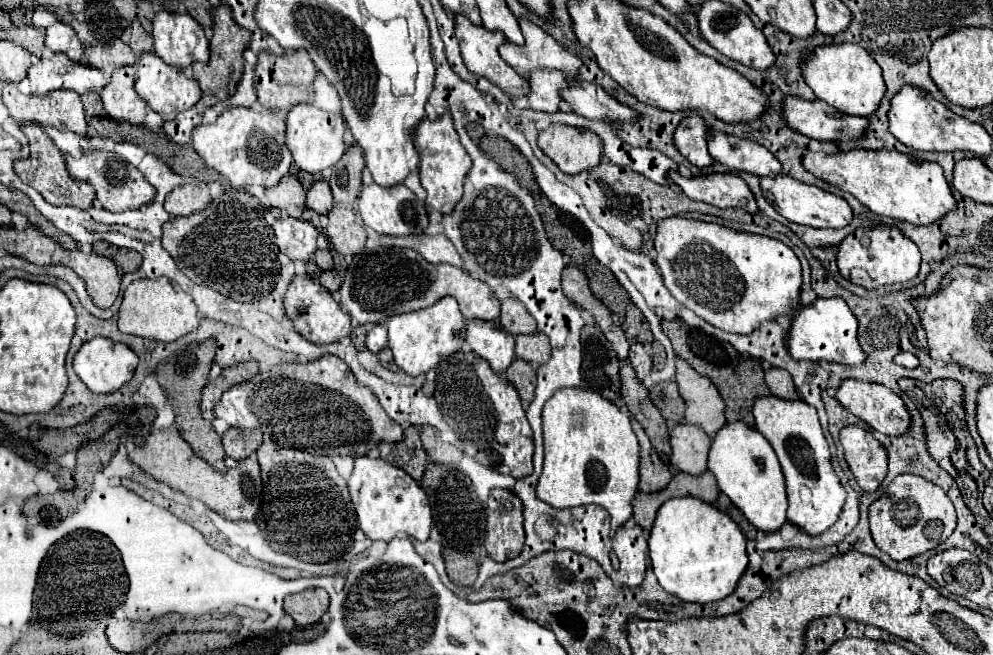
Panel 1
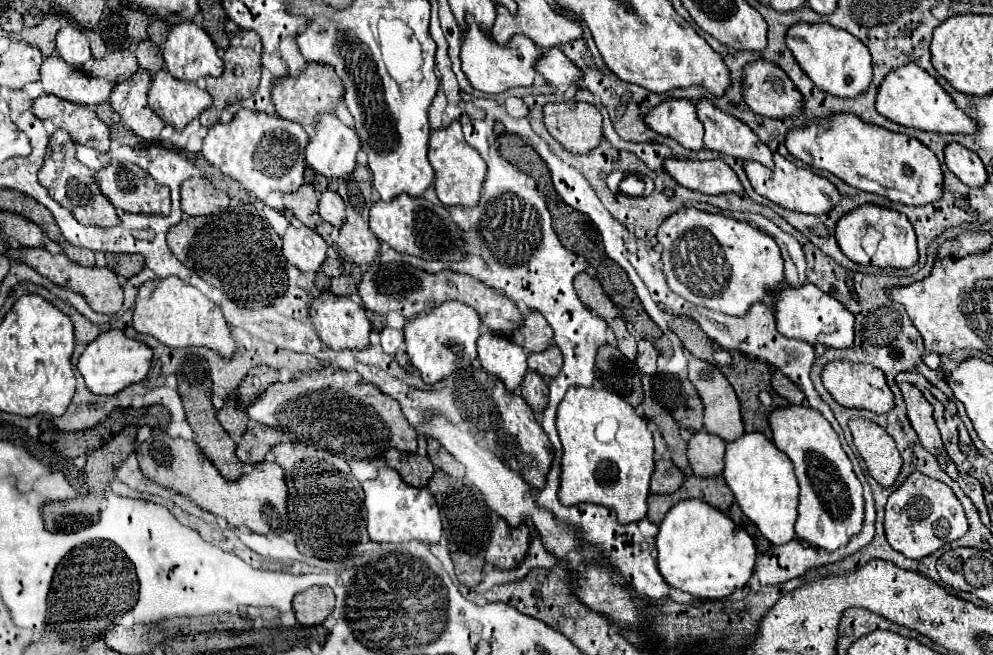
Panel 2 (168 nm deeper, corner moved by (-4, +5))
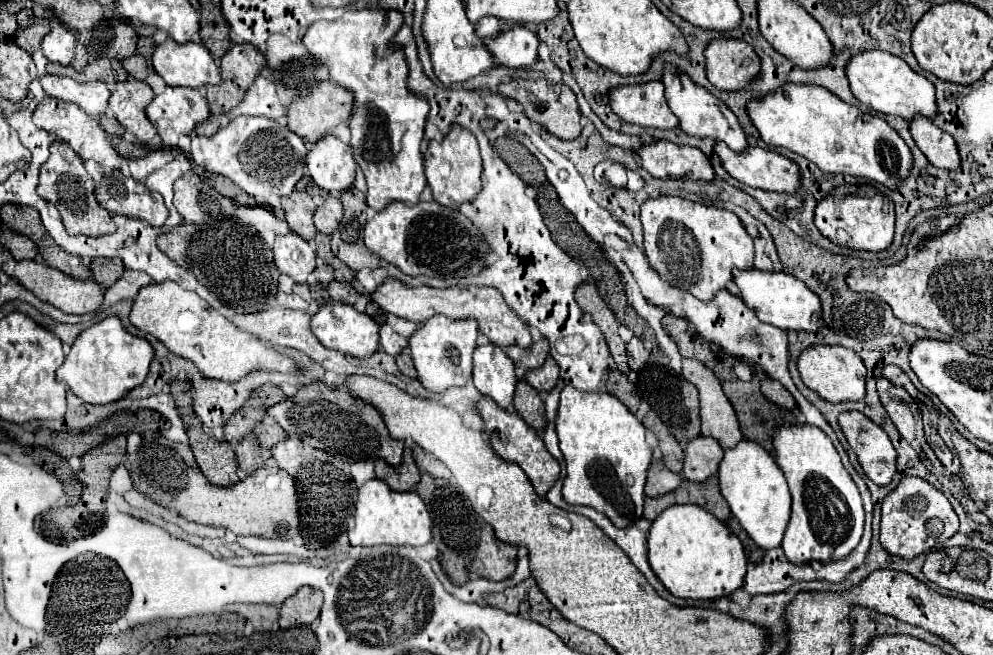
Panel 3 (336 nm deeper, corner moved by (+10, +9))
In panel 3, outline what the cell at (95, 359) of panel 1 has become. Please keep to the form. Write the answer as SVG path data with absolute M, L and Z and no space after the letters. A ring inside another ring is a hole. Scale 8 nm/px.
M106 317L76 337L56 377L58 381L64 381L82 401L92 405L106 405L126 397L128 391L142 385L148 377L152 359L154 347L146 339L128 333L118 317Z

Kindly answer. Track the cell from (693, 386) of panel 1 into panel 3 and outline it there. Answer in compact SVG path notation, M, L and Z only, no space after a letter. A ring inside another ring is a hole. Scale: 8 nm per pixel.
M696 359L682 361L682 375L686 381L694 383L700 393L702 435L714 437L724 449L736 447L744 437L732 403L724 395L718 377Z

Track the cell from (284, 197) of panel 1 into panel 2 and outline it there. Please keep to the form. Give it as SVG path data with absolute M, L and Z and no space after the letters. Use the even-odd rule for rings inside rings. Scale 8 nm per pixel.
M304 183L294 193L284 193L284 207L290 209L304 225L316 227L322 219L318 215L318 197L310 183Z

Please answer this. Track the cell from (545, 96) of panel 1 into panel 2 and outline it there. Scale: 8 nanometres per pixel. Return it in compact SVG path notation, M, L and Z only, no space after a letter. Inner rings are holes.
M470 15L466 21L470 27L464 33L460 57L462 57L462 71L466 73L466 77L474 89L484 91L484 93L504 93L514 87L532 87L534 85L534 77L540 73L528 71L528 69L536 69L536 63L542 59L542 51L530 39L516 35L516 39L512 39L512 43L508 43L508 47L500 47L498 43L492 43L492 39L476 27L476 21Z

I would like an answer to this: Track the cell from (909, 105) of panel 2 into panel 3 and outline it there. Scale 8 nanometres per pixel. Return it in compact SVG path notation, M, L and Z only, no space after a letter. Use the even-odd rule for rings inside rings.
M864 51L846 63L846 79L854 97L868 105L870 109L886 115L896 115L902 119L914 119L916 115L934 117L936 115L936 99L934 99L934 85L914 73L904 59L884 53L884 51Z

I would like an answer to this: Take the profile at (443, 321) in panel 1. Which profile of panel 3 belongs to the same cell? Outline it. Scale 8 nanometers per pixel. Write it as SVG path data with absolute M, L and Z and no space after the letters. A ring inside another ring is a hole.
M440 315L438 319L426 321L408 341L420 383L432 393L444 393L450 387L464 387L472 377L472 353L478 347L476 337L478 323L472 319L448 321L444 315Z

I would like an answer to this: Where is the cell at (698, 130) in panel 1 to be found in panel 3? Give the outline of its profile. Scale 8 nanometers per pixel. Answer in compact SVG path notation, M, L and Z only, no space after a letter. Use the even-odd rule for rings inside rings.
M662 81L618 85L612 87L608 95L612 111L628 123L658 129L672 129L678 125L678 117L666 103Z

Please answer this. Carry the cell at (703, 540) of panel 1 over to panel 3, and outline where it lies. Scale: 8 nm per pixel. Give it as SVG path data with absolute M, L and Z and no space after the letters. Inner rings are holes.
M678 505L662 511L648 535L648 561L662 585L682 599L720 599L744 585L746 553L740 539L714 519L708 511L694 505Z

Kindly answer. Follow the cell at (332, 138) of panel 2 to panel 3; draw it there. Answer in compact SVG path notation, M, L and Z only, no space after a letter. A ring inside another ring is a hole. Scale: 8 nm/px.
M326 135L324 139L318 141L318 145L312 145L312 149L306 155L306 165L310 171L310 177L314 179L314 183L328 191L328 193L344 193L354 185L356 179L356 161L352 157L352 151L346 143L342 143L338 137L334 135Z

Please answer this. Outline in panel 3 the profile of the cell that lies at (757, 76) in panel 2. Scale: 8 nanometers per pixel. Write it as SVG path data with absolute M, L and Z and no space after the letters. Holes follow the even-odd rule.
M712 39L704 57L708 81L718 89L742 89L758 75L758 55L742 39Z

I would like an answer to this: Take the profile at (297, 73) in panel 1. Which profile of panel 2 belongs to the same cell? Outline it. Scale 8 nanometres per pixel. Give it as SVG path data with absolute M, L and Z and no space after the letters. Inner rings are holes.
M310 61L298 77L288 75L288 77L282 77L276 81L276 85L272 87L272 103L274 103L274 109L280 117L296 121L306 131L312 131L312 127L316 125L316 115L324 113L324 111L332 113L338 99L342 97L342 91L344 91L344 87L332 67L328 67L324 63Z

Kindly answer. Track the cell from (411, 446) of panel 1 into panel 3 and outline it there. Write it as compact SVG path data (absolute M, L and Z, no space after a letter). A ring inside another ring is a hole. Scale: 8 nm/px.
M404 449L400 467L390 467L386 461L376 461L376 477L384 481L392 491L412 491L420 481L420 471L412 459L412 451Z

